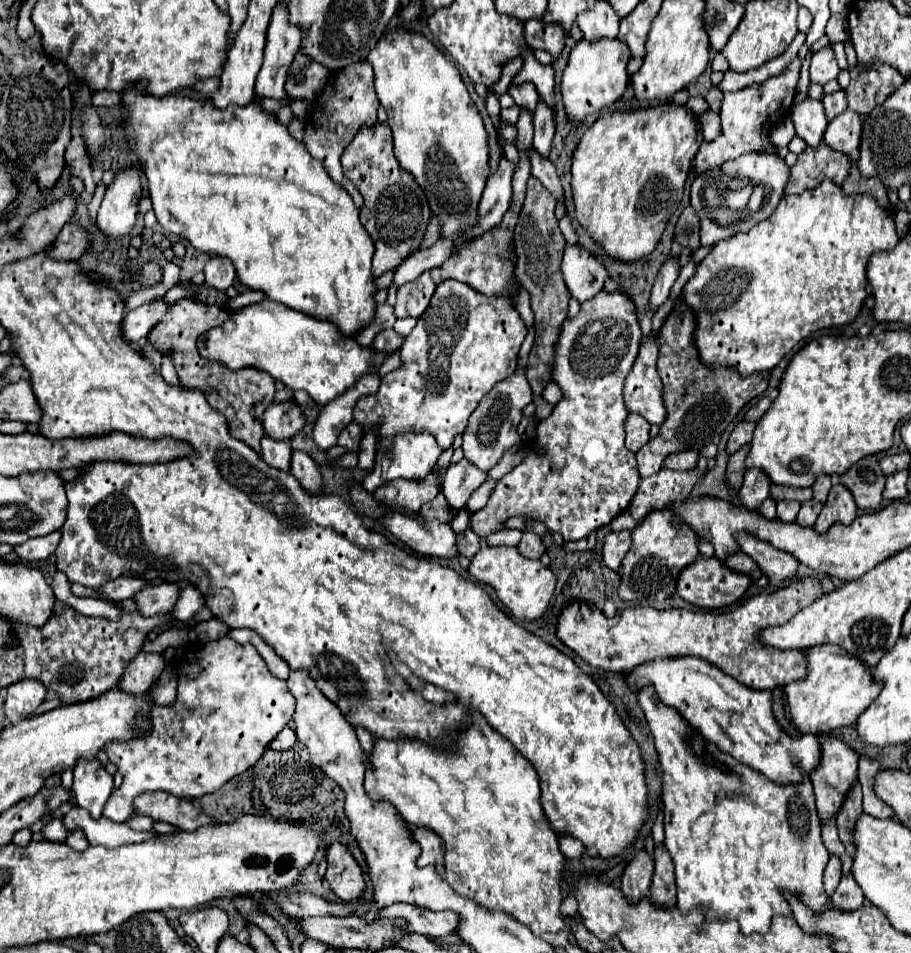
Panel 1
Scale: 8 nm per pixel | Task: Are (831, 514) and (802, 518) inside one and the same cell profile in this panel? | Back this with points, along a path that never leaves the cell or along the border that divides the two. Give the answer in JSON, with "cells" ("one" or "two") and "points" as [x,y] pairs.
{"cells":"two","points":[[814,527],[814,524],[817,522],[817,519],[819,518],[821,511],[823,510],[824,502]]}

